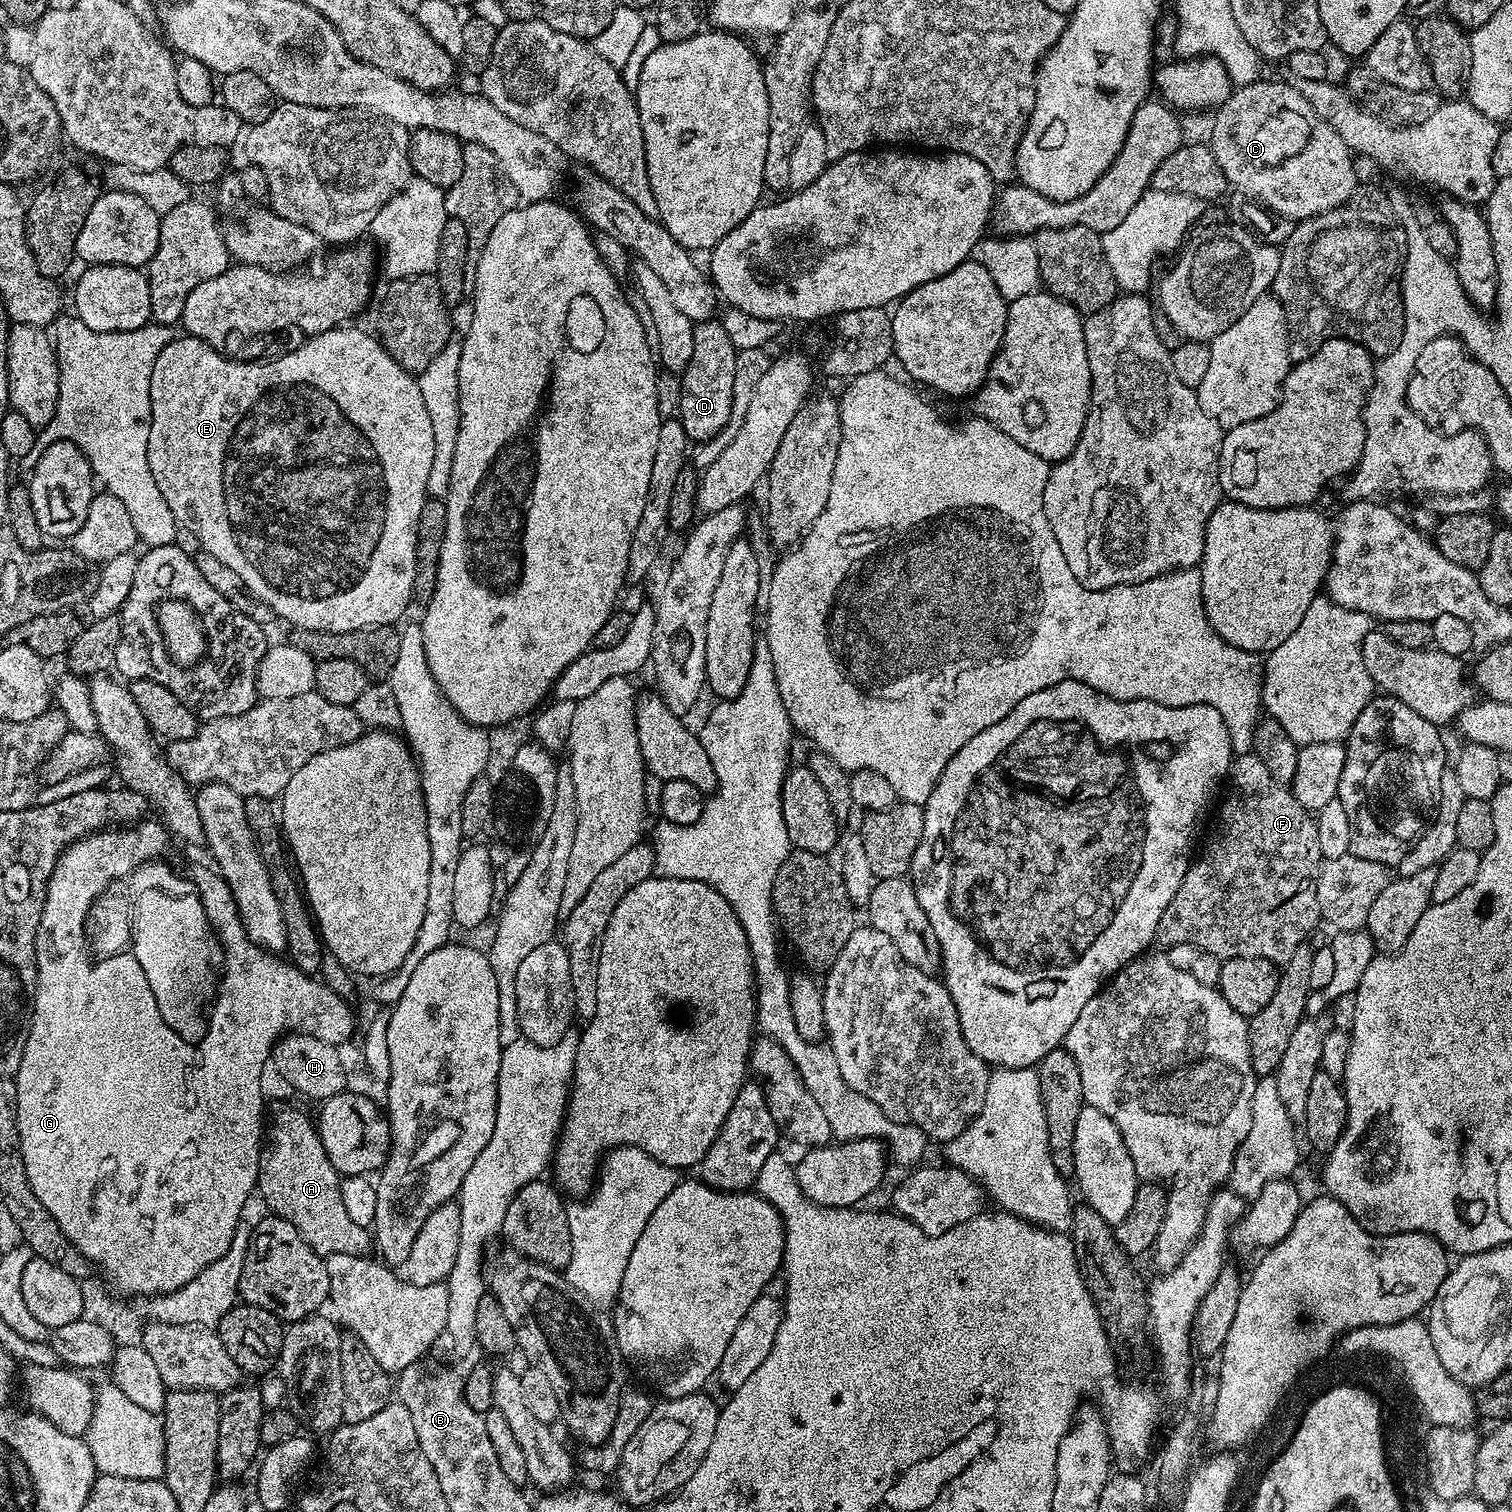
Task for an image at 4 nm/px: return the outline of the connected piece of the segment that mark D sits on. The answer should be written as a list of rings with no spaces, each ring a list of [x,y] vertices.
[[[719,319],[701,320],[693,323],[694,330],[694,351],[690,354],[690,362],[686,367],[680,380],[680,413],[678,419],[689,441],[703,442],[714,438],[714,434],[718,434],[718,430],[722,430],[722,426],[726,426],[726,422],[730,422],[730,406],[734,402],[734,366],[736,365],[736,354],[738,344],[732,341],[732,336],[719,324]]]

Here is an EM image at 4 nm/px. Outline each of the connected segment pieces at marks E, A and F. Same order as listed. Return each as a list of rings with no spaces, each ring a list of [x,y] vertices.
[[[337,326],[326,330],[317,336],[309,336],[304,343],[278,356],[265,359],[263,362],[245,362],[243,360],[230,360],[220,355],[206,342],[187,334],[177,335],[163,348],[154,362],[154,370],[150,374],[150,438],[146,442],[146,458],[150,462],[150,474],[154,474],[154,482],[158,482],[158,490],[162,490],[162,498],[166,498],[166,506],[174,514],[177,525],[184,528],[200,543],[199,547],[205,552],[214,554],[218,562],[230,566],[234,574],[249,588],[252,593],[266,606],[270,606],[273,617],[285,620],[292,624],[293,629],[322,630],[323,632],[349,632],[375,624],[397,623],[396,619],[408,608],[412,600],[412,587],[416,584],[416,527],[420,524],[420,515],[424,512],[424,500],[428,496],[426,490],[426,477],[430,474],[430,465],[434,462],[434,433],[430,427],[430,418],[426,415],[426,406],[422,402],[422,390],[419,379],[413,373],[402,370],[394,358],[385,350],[384,345],[371,331],[363,332],[360,328],[352,326]]]
[[[276,1104],[273,1108],[271,1105],[266,1144],[258,1181],[258,1196],[264,1199],[268,1207],[265,1209],[271,1215],[289,1220],[320,1256],[368,1256],[374,1248],[373,1233],[358,1226],[358,1222],[350,1222],[342,1202],[342,1177],[330,1166],[330,1158],[326,1158],[326,1150],[322,1150],[320,1136],[310,1116],[308,1120],[307,1114],[299,1112],[292,1104]]]
[[[1255,751],[1239,753],[1233,759],[1226,777],[1226,792],[1227,788],[1228,797],[1221,802],[1216,816],[1216,829],[1200,857],[1198,852],[1189,863],[1178,894],[1162,910],[1156,940],[1164,946],[1198,946],[1210,950],[1222,962],[1230,958],[1266,958],[1271,964],[1282,966],[1322,920],[1316,893],[1316,877],[1322,867],[1318,826],[1313,813],[1307,812],[1291,791],[1276,781]]]

